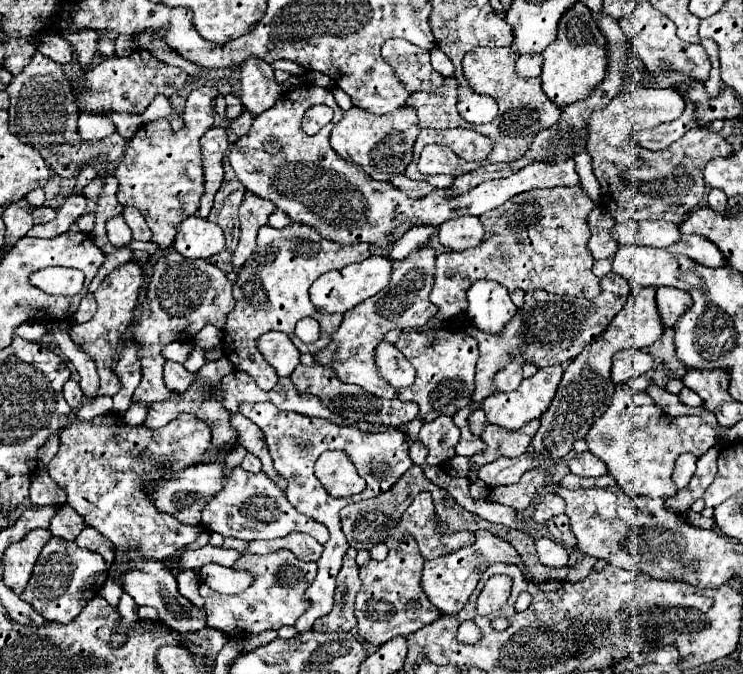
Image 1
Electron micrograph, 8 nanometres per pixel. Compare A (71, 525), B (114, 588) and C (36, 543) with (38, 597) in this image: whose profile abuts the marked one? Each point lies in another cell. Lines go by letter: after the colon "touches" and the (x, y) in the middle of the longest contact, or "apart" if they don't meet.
A: touches (63, 538)
B: touches (103, 585)
C: touches (34, 565)

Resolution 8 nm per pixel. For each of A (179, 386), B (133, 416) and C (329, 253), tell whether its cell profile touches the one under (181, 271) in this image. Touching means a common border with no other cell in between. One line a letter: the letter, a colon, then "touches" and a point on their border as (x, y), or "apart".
A: touches (164, 382)
B: touches (140, 401)
C: touches (225, 322)

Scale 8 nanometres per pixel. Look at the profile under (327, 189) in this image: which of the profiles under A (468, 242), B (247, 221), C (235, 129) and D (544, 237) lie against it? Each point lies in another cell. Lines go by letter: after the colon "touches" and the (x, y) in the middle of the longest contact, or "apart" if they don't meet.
A: touches (456, 217)
B: touches (262, 198)
C: touches (247, 132)
D: touches (528, 191)

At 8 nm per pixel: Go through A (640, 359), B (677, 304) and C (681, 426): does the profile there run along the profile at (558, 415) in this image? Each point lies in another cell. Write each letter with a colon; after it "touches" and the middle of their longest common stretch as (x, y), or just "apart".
A: touches (615, 354)
B: touches (657, 309)
C: touches (603, 412)

